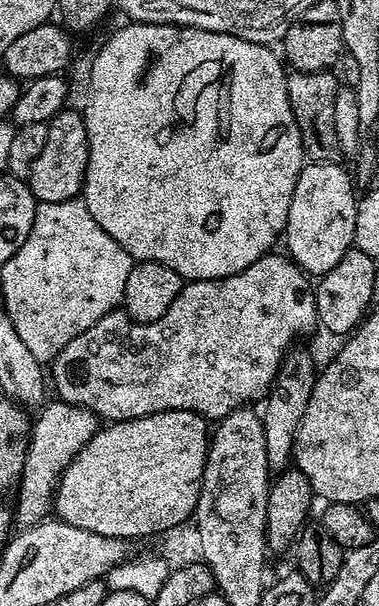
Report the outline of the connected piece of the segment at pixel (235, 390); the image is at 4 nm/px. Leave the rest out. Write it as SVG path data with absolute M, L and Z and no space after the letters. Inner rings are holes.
M275 254L262 255L258 261L249 265L241 273L230 275L224 279L196 279L184 282L182 289L179 290L179 296L173 301L173 305L169 305L169 309L160 319L152 323L135 323L124 335L115 335L115 330L119 327L118 314L112 313L101 321L97 321L97 325L85 329L85 333L81 333L77 337L73 337L73 341L69 341L69 345L65 345L65 349L61 349L61 353L57 353L55 358L50 360L49 379L55 382L56 393L64 399L64 401L62 400L64 404L78 405L80 408L88 407L88 409L83 409L90 412L92 416L100 415L101 418L107 419L103 421L140 419L146 415L156 415L162 411L190 411L204 421L218 421L224 419L229 413L238 411L241 407L254 404L254 399L262 400L271 390L271 384L275 381L275 374L279 371L279 364L283 362L283 356L294 344L291 342L298 335L305 334L311 326L314 328L317 323L314 294L310 290L299 292L299 282L305 279L304 272L300 271L286 254Z

